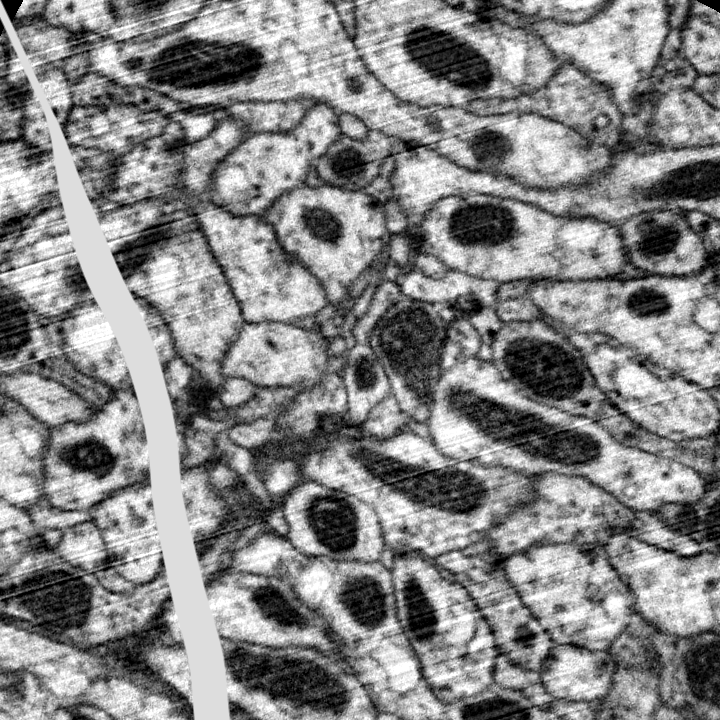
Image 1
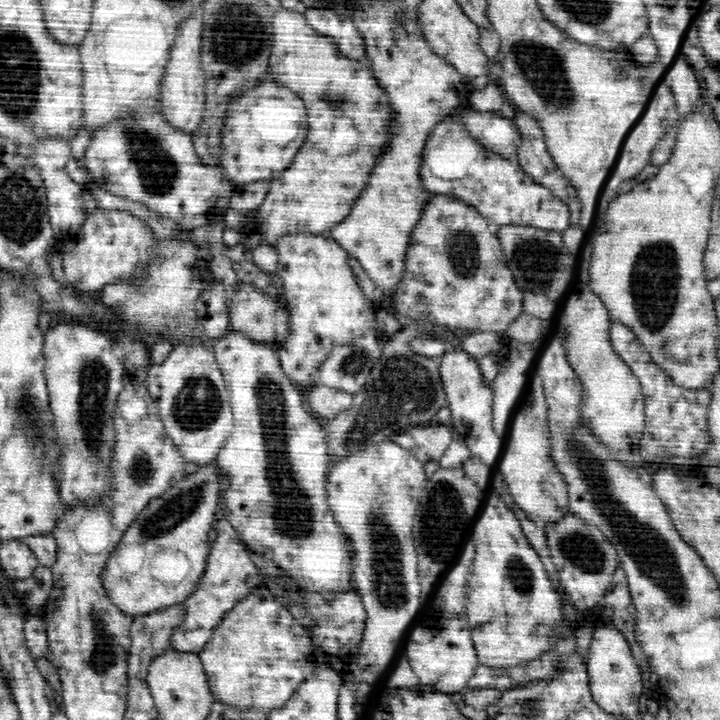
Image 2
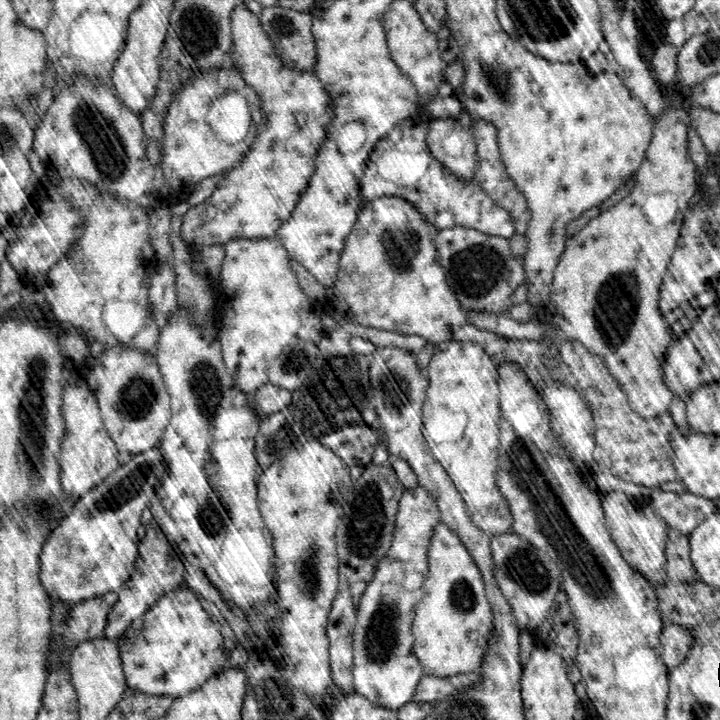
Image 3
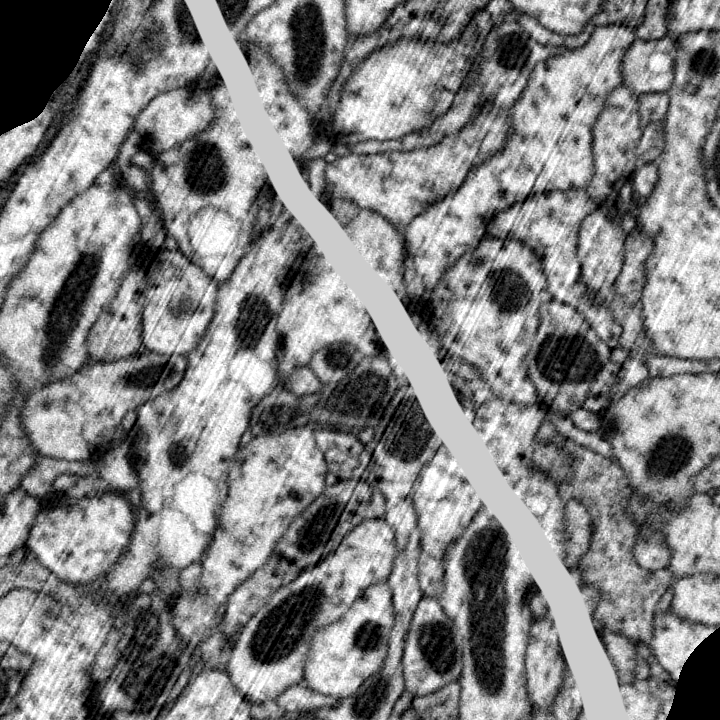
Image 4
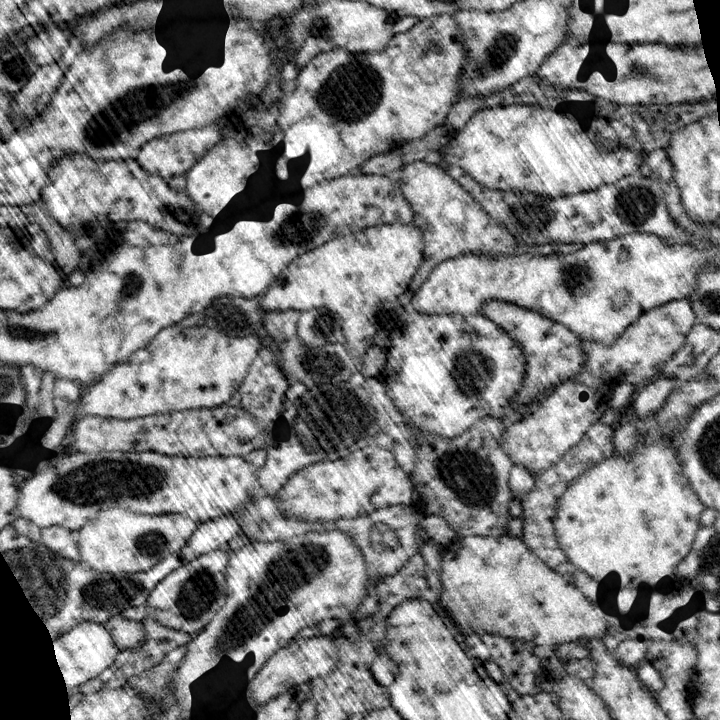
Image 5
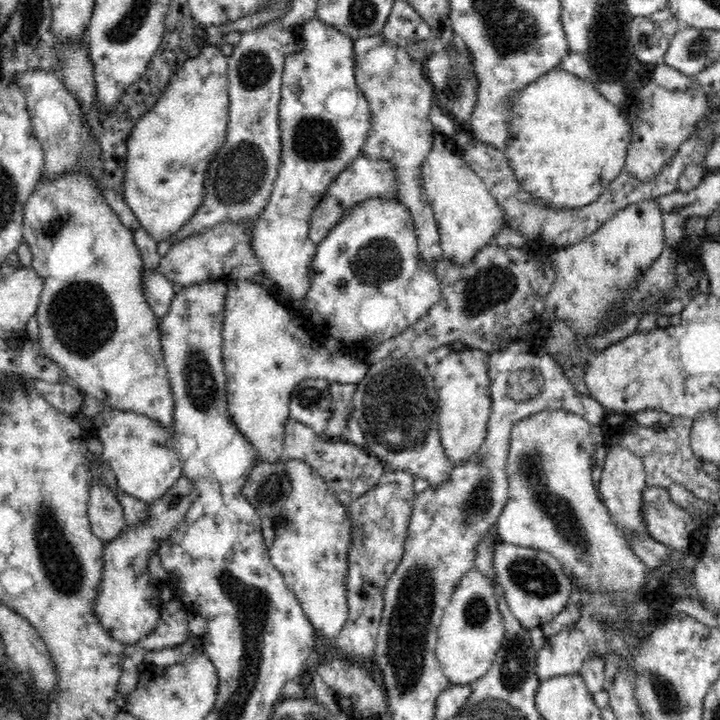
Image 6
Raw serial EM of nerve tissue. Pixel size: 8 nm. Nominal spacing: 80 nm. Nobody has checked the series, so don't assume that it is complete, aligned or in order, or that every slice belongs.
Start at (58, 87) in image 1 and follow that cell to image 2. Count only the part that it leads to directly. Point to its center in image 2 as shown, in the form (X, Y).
(422, 89)

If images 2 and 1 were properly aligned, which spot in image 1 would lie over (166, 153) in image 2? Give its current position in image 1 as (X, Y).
(76, 441)

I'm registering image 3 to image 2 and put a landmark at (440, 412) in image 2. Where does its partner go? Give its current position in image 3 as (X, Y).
(373, 415)

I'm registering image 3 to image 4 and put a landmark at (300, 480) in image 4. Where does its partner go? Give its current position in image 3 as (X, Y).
(325, 488)

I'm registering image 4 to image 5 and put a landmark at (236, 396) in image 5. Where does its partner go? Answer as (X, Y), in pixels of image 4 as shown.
(323, 471)

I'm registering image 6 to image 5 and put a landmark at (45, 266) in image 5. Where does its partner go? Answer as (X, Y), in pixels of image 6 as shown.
(185, 655)

